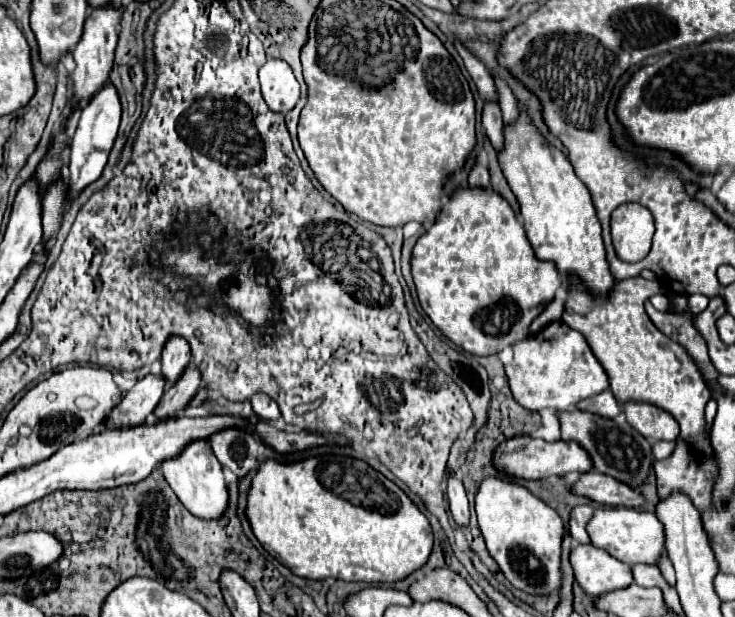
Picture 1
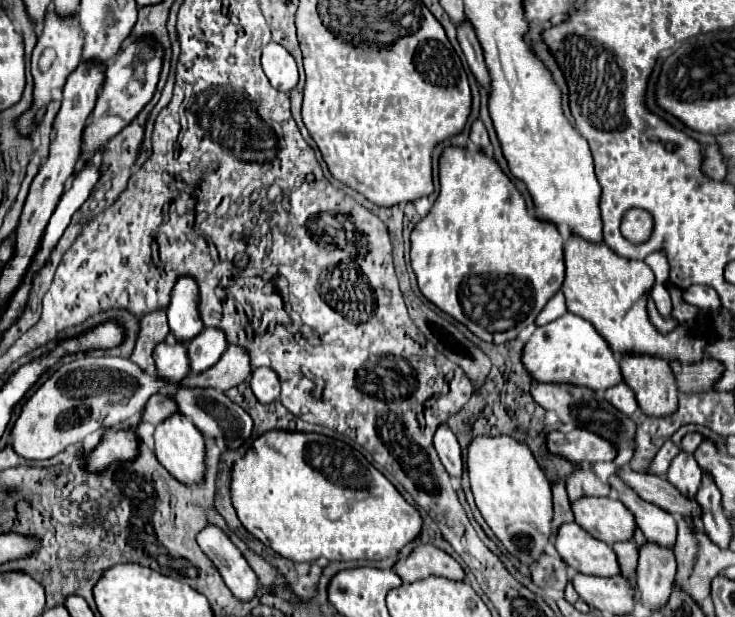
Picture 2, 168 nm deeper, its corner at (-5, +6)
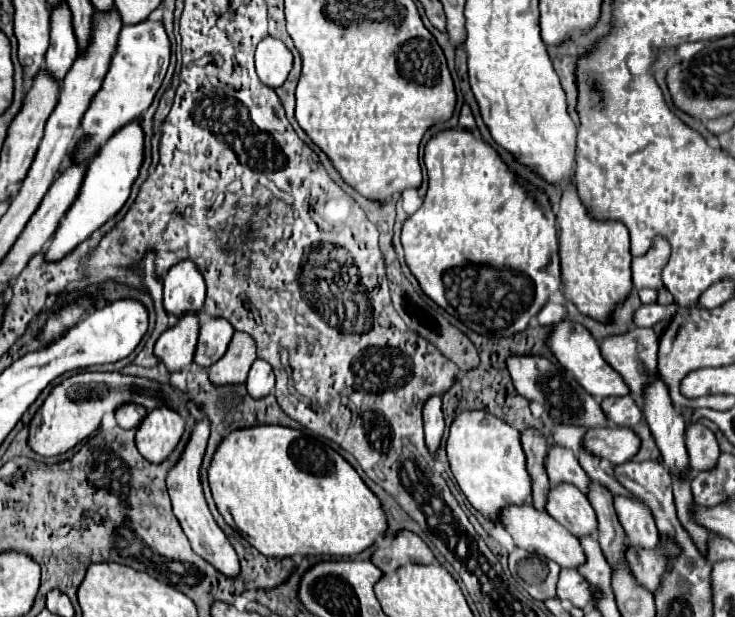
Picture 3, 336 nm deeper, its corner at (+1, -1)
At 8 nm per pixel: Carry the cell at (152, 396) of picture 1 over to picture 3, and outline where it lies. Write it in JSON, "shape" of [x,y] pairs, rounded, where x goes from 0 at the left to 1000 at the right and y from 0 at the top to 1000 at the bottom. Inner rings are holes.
{"shape":[[[265,506],[249,509],[235,532],[224,535],[214,558],[211,574],[230,603],[249,600],[263,587],[271,545],[271,512]]]}

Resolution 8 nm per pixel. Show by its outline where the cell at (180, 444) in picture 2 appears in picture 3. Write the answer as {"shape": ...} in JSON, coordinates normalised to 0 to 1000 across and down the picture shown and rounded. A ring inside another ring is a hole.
{"shape":[[[214,658],[208,665],[200,665],[200,674],[186,690],[186,729],[203,749],[222,749],[244,716],[249,690],[249,674],[230,658]]]}

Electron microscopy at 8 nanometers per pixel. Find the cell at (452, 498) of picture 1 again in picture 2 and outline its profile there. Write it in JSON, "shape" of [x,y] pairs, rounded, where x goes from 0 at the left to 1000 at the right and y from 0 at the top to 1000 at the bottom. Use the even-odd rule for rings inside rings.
{"shape":[[[608,689],[597,692],[597,699],[592,702],[592,728],[597,734],[597,744],[600,750],[605,754],[608,767],[616,773],[616,776],[627,776],[630,770],[630,747],[627,747],[627,724],[619,712],[619,705],[614,702],[614,695]]]}

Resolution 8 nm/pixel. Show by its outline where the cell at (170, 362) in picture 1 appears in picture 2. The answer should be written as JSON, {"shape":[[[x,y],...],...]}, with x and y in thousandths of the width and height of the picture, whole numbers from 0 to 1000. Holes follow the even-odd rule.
{"shape":[[[244,449],[233,475],[233,491],[227,498],[230,533],[241,556],[257,556],[276,536],[268,491],[271,491],[268,459],[260,449]]]}

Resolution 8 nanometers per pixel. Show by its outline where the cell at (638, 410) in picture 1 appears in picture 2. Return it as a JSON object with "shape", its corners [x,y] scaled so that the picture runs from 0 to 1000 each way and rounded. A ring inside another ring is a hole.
{"shape":[[[864,575],[864,579],[842,579],[842,592],[845,592],[848,614],[859,627],[859,634],[864,637],[864,647],[867,647],[875,673],[907,676],[907,673],[916,673],[921,666],[927,637],[921,627],[921,614],[907,588],[902,588],[899,582],[891,582],[891,579]]]}

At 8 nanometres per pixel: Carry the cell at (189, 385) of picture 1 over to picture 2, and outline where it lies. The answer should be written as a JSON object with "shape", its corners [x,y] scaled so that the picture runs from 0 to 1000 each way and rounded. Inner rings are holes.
{"shape":[[[276,533],[257,559],[257,605],[276,605],[290,595],[309,566],[306,543],[298,533]]]}

